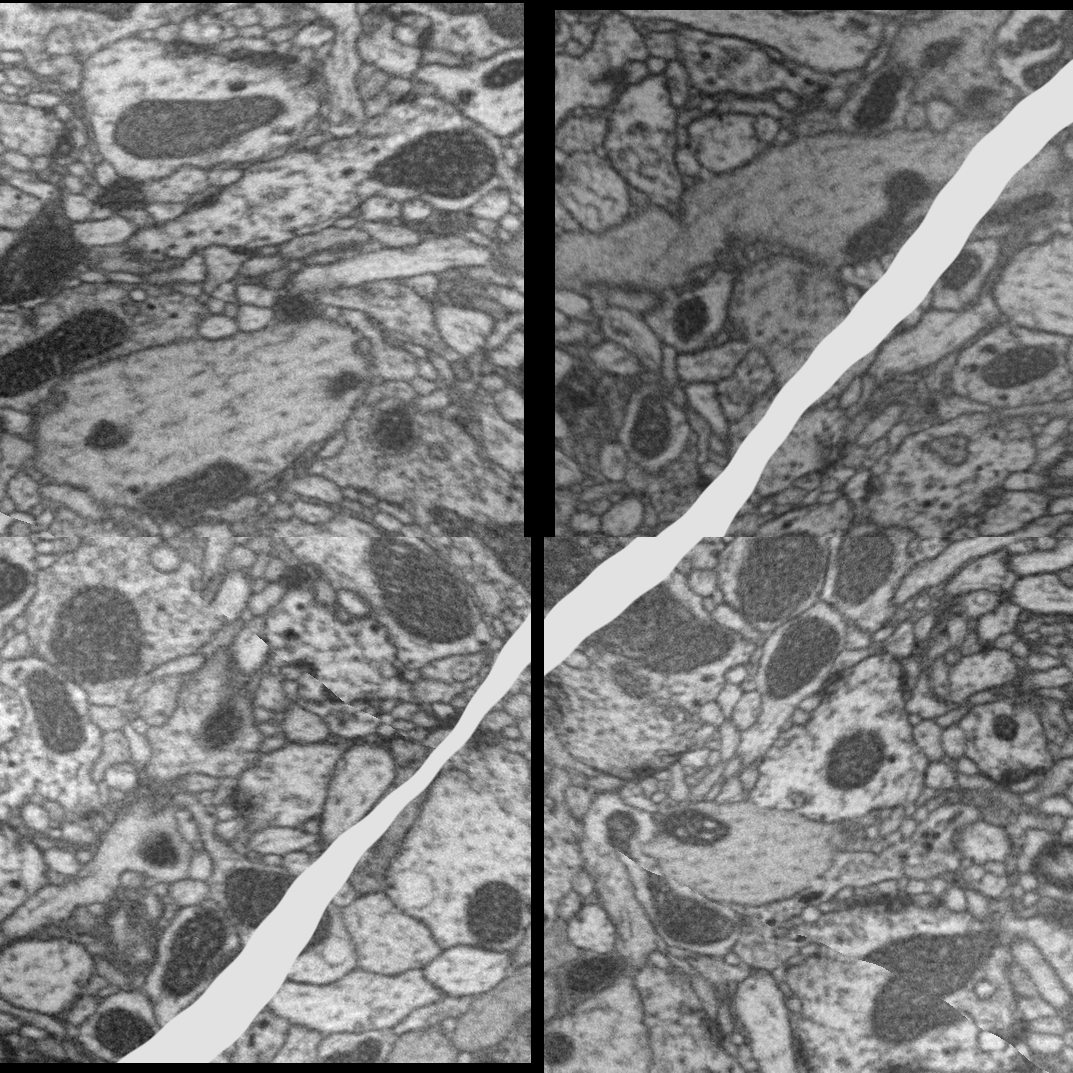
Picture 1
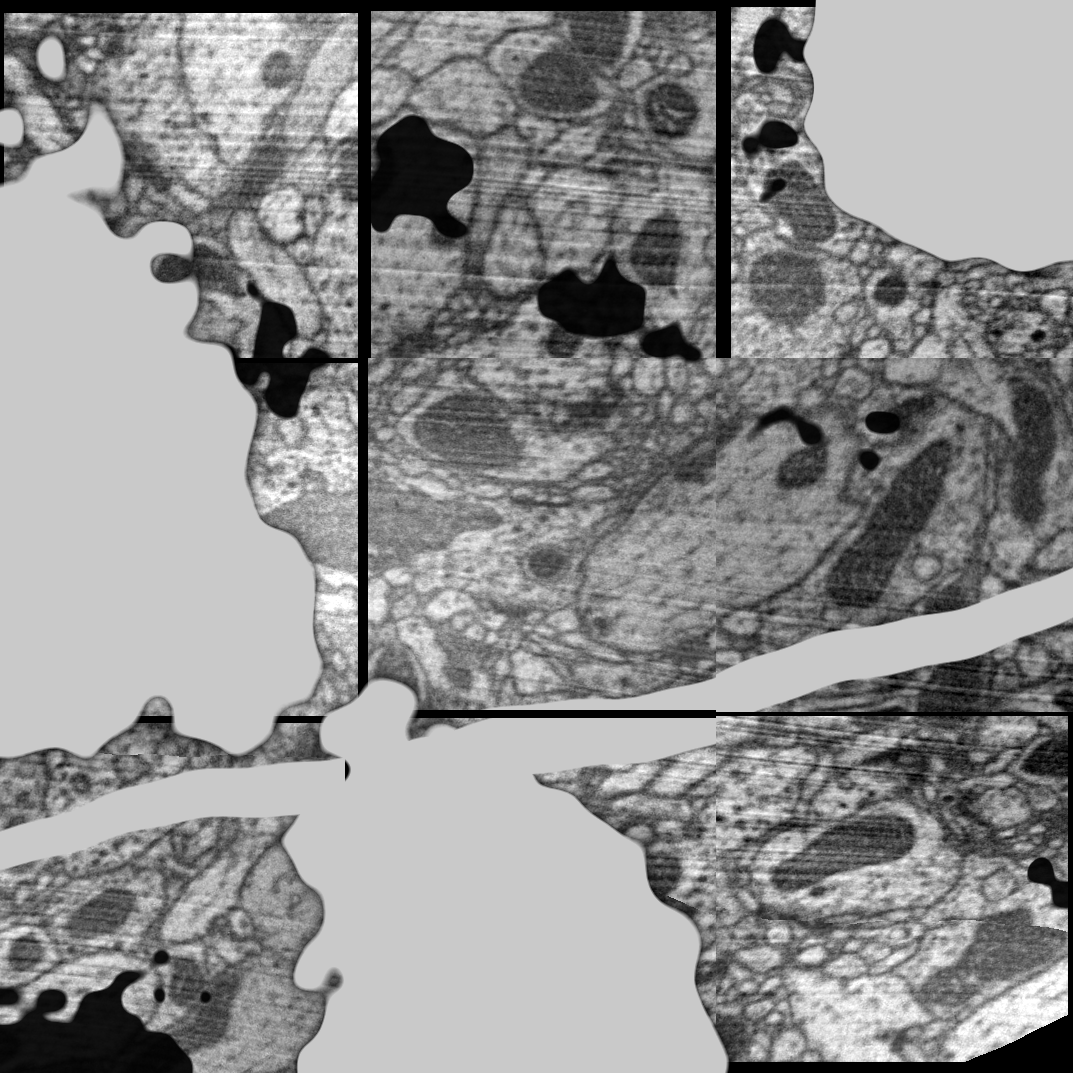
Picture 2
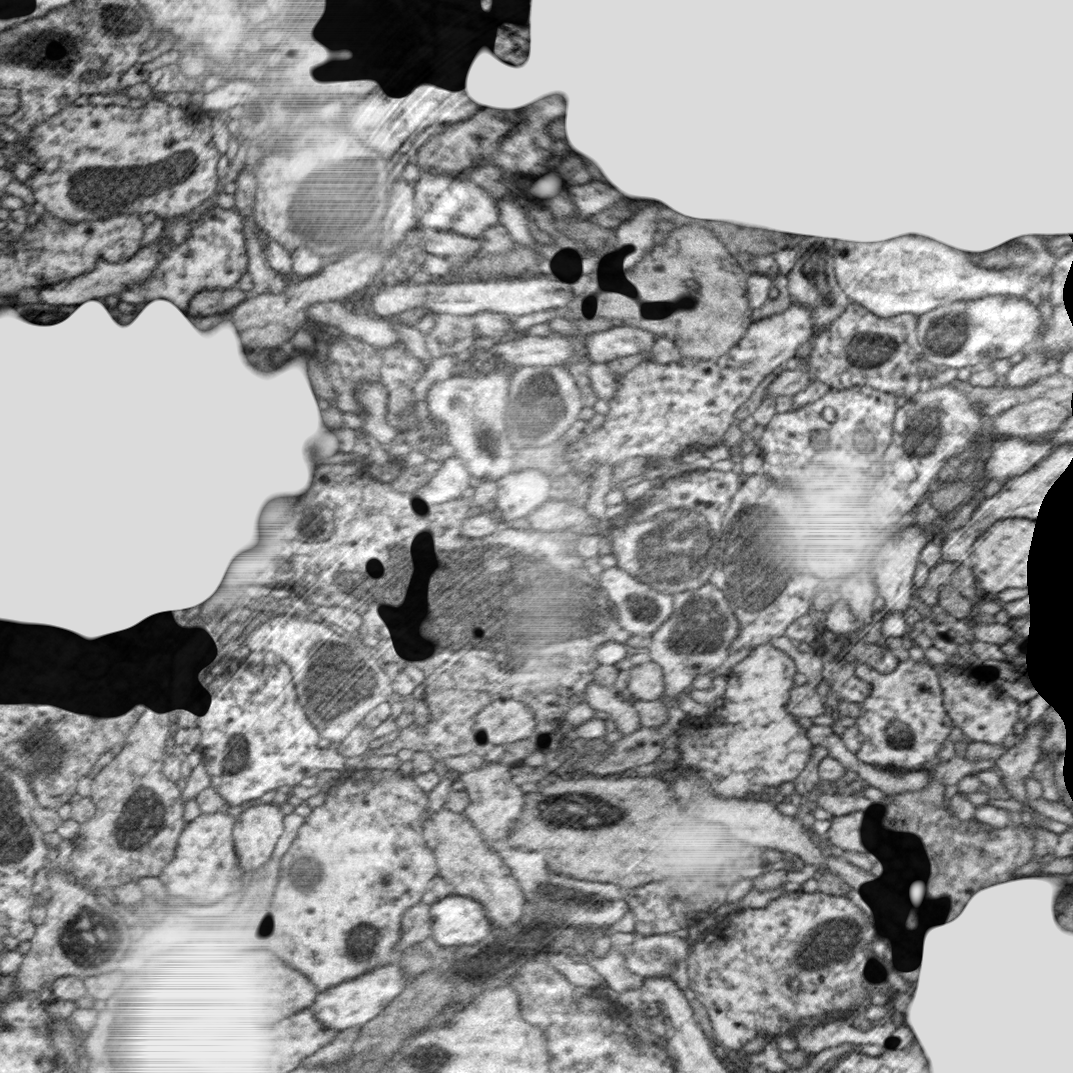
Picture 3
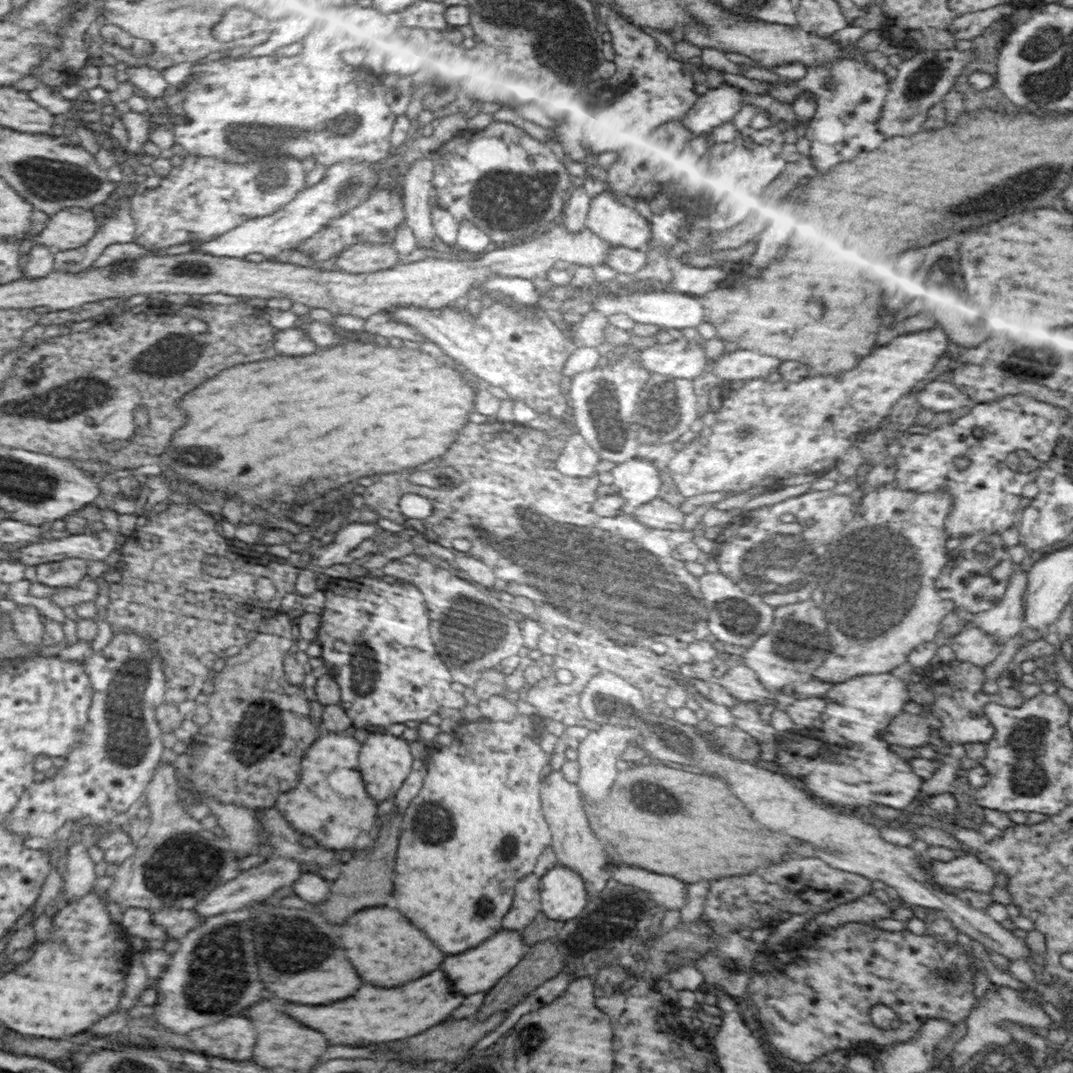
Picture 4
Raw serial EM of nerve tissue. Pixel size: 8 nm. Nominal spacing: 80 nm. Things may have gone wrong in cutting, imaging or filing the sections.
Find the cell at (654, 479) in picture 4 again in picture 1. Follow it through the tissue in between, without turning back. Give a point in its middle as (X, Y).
(624, 519)

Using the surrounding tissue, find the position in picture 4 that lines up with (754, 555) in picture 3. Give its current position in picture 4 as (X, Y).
(866, 578)

